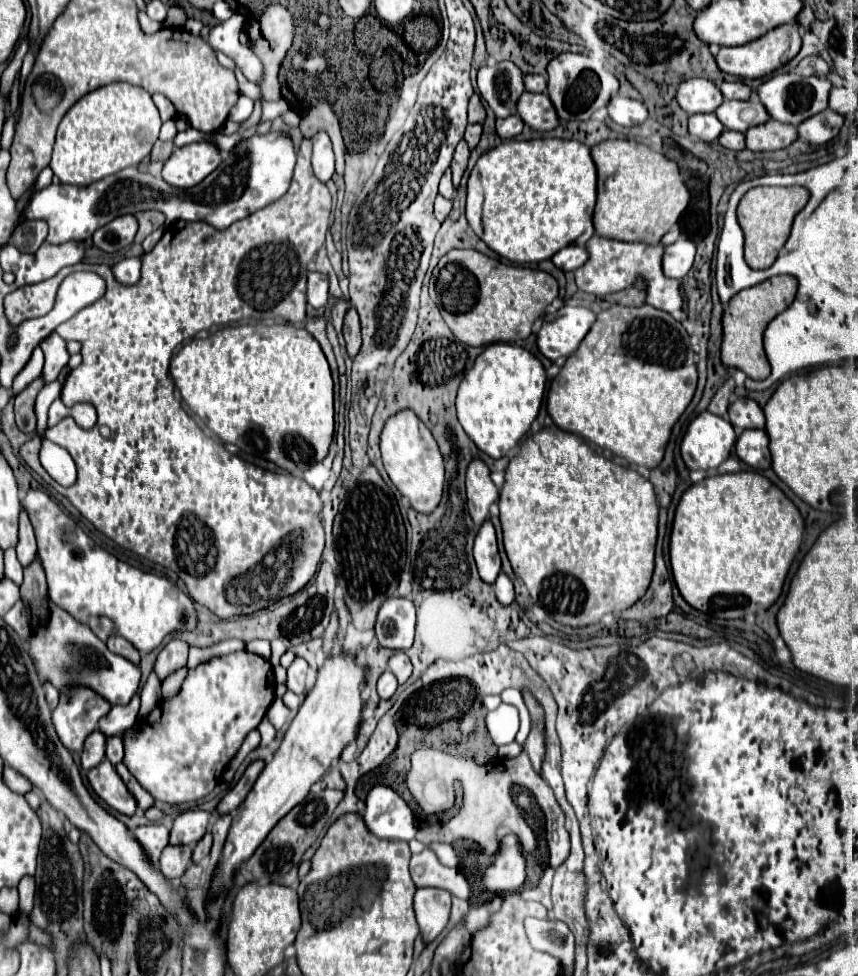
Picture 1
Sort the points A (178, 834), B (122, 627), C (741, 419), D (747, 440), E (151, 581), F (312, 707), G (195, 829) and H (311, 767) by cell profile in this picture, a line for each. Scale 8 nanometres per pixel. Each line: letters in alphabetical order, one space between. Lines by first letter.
A G
B E
C
D
F H

